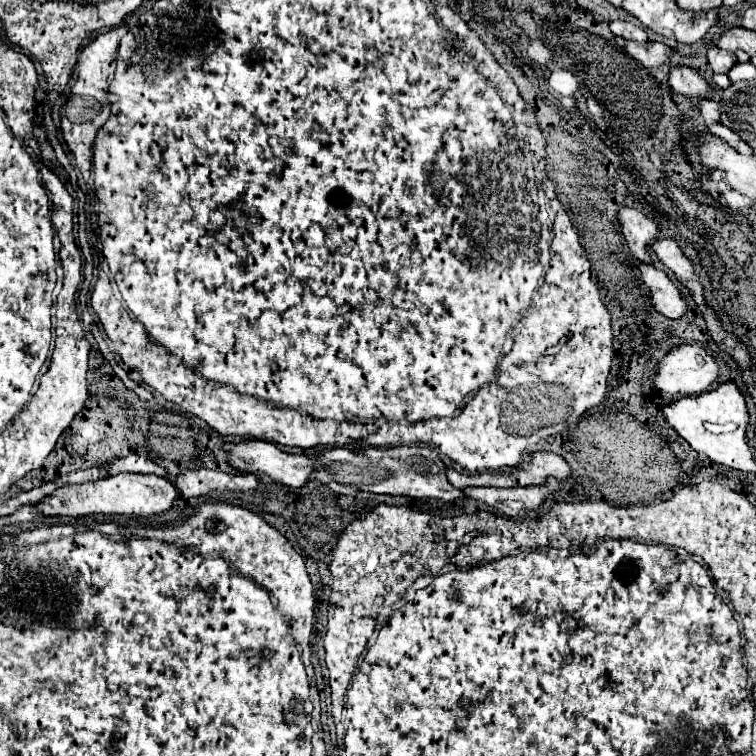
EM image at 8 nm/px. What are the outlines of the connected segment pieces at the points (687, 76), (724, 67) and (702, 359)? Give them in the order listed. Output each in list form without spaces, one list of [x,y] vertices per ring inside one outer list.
[[[674,66],[668,74],[668,84],[674,92],[690,98],[708,98],[708,94],[714,90],[696,70],[688,66]]]
[[[716,46],[708,50],[708,64],[714,72],[718,74],[726,74],[734,64],[736,64],[736,56],[730,54],[728,50],[718,50]]]
[[[680,344],[658,360],[652,382],[660,392],[672,396],[698,396],[710,388],[716,376],[714,356],[704,348]]]

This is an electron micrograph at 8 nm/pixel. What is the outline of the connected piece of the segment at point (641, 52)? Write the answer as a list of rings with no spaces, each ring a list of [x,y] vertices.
[[[624,42],[624,52],[634,58],[636,62],[640,62],[646,68],[652,66],[662,66],[668,62],[668,46],[662,42]]]

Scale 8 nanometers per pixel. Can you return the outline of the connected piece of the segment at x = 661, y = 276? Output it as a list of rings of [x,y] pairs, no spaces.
[[[638,264],[640,270],[640,280],[648,286],[650,290],[650,300],[652,300],[652,308],[670,318],[682,318],[688,312],[688,304],[684,302],[680,290],[672,284],[672,280],[662,272],[656,270],[652,264]]]

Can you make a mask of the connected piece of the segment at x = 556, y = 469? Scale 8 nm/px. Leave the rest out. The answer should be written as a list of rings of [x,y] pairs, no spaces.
[[[534,452],[526,464],[502,468],[496,472],[482,472],[482,474],[460,474],[452,468],[446,470],[448,482],[456,488],[466,486],[532,486],[542,484],[546,476],[554,476],[564,480],[570,476],[570,466],[562,456],[552,452]]]

